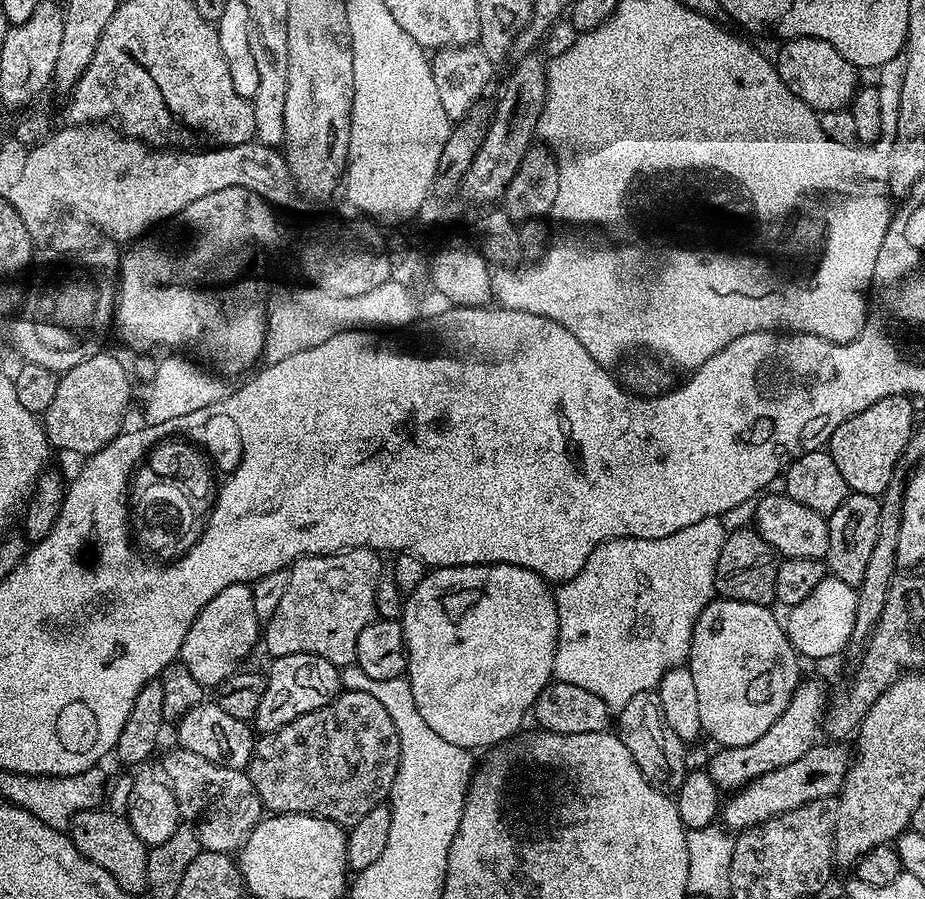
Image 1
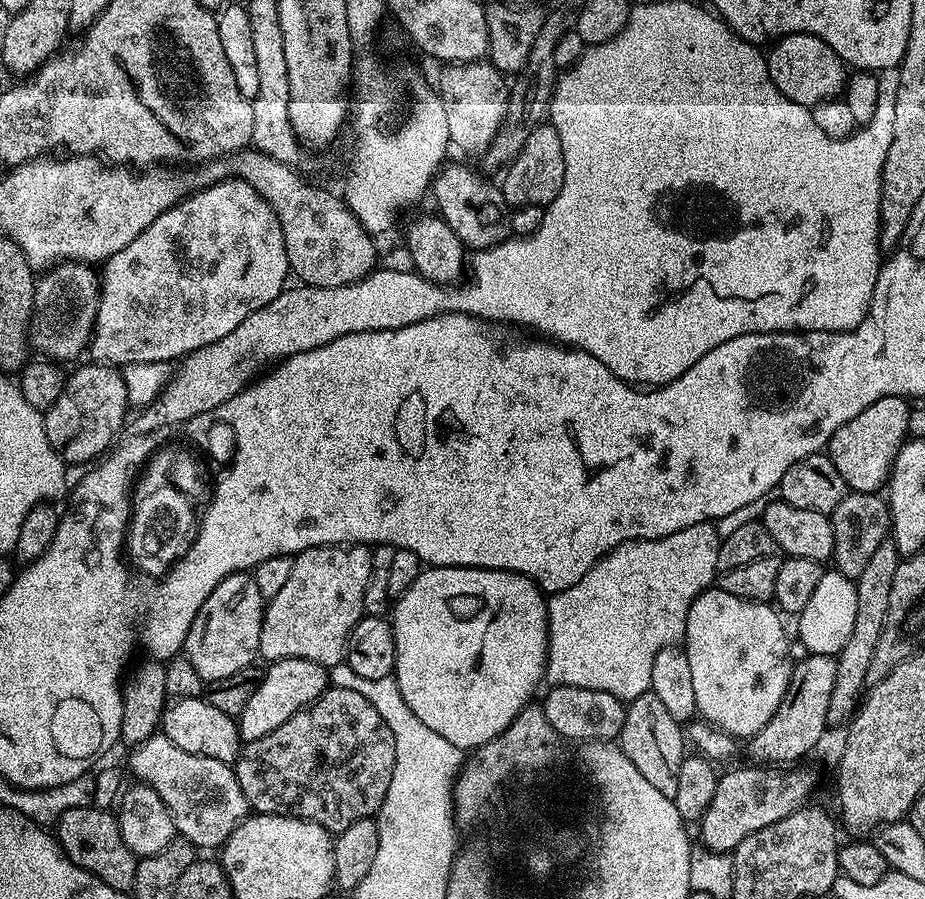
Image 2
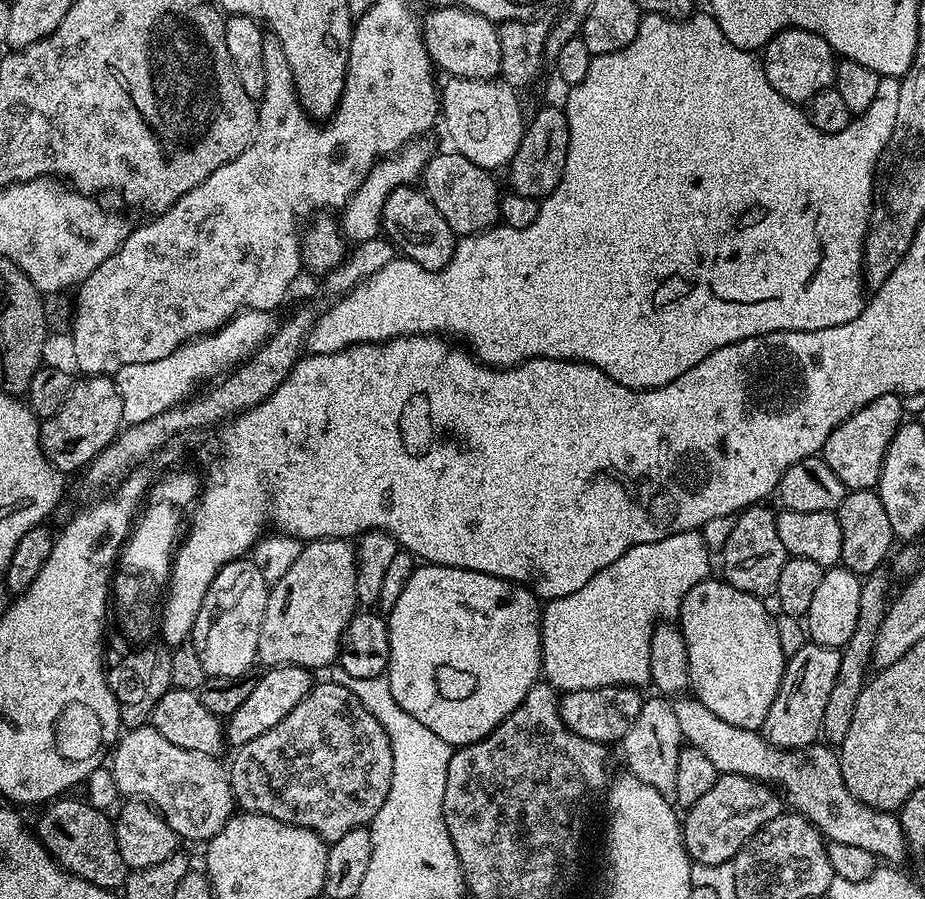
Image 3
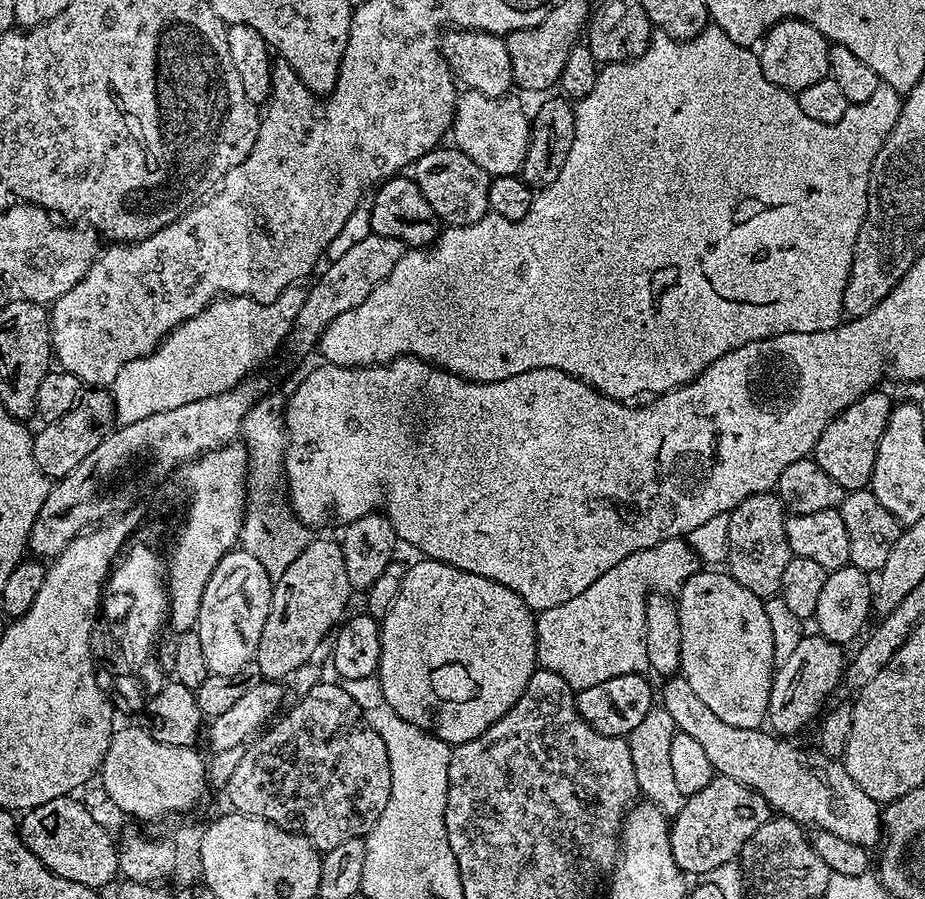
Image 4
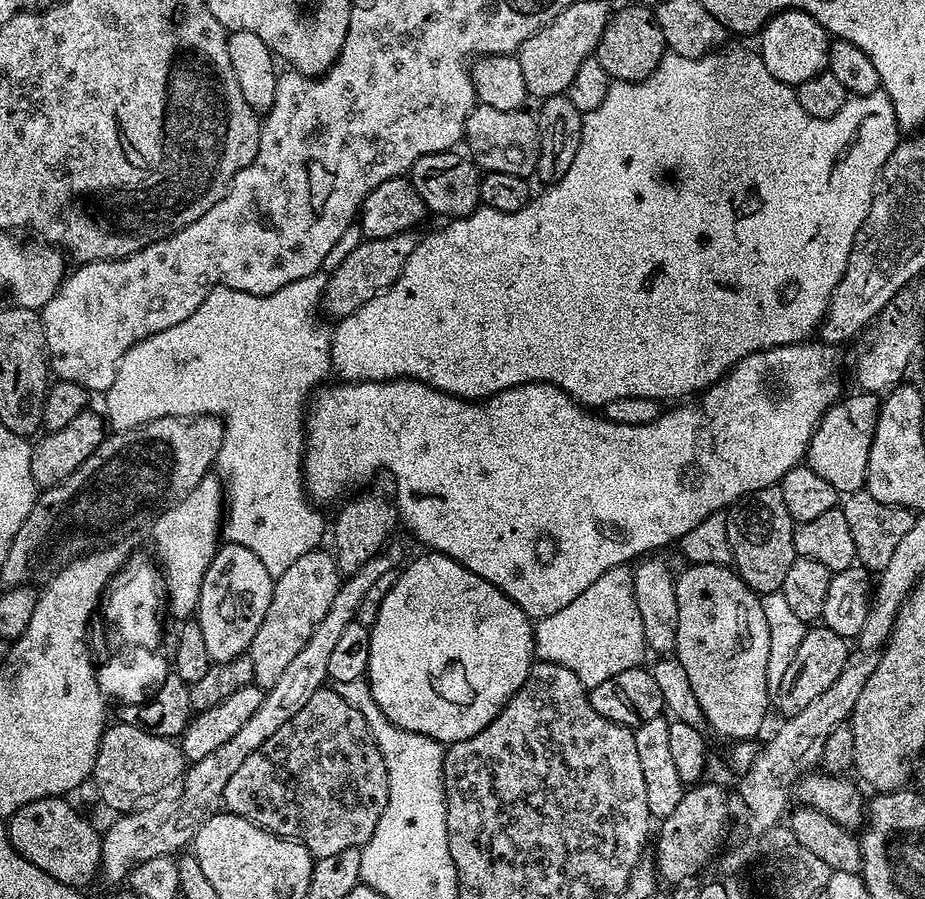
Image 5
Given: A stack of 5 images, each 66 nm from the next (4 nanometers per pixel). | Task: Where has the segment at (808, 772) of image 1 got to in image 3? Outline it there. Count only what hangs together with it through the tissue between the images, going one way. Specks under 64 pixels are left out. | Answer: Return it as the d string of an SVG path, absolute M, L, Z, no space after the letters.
M738 774L717 775L710 791L682 816L684 850L688 859L706 866L718 866L731 862L742 845L766 822L778 818L786 804L781 793L761 780L751 780Z

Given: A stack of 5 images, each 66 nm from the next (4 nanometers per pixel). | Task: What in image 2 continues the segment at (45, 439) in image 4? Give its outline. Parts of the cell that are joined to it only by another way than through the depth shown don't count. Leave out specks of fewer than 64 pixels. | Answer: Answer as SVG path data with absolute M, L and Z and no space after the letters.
M87 363L70 372L62 394L58 394L58 402L44 412L46 438L50 438L54 450L68 466L87 465L103 457L121 435L124 415L130 412L123 375L111 364Z

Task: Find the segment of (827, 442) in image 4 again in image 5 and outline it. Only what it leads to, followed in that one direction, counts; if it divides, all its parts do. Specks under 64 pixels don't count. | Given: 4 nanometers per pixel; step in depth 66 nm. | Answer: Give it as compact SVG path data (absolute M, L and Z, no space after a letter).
M859 390L853 393L853 396L845 395L824 411L806 453L808 467L814 470L814 474L826 478L838 494L858 492L865 487L870 446L880 413L881 397L877 393Z

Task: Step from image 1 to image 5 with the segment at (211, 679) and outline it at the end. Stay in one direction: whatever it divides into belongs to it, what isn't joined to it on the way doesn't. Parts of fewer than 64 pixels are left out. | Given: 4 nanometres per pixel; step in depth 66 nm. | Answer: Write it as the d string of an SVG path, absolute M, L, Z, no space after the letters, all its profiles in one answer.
M229 543L217 547L216 556L210 562L202 578L200 601L196 603L194 613L195 620L202 626L202 639L206 642L206 654L210 654L213 662L218 664L230 662L230 658L243 656L251 649L254 634L258 634L258 626L262 626L262 618L266 618L273 583L274 577L266 570L266 566L262 566L254 550L246 550L246 546Z

